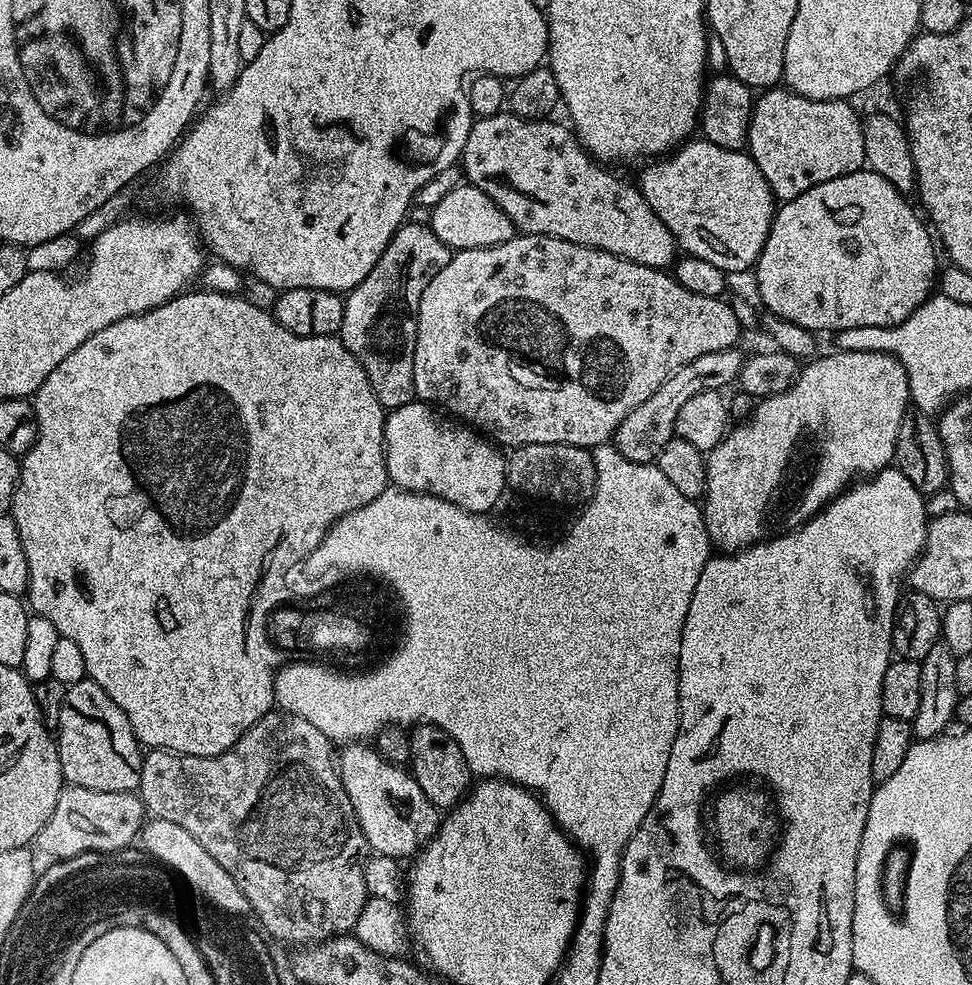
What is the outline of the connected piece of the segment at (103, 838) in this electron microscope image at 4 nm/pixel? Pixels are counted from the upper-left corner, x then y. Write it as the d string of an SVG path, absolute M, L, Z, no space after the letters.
M65 785L59 794L54 814L36 839L51 859L64 859L83 852L109 852L133 843L146 823L144 801L136 792L99 792Z

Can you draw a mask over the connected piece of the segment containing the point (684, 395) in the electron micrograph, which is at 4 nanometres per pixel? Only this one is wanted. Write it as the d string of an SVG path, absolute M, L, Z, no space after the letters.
M739 347L727 348L694 358L694 362L682 366L670 378L666 378L666 382L662 382L662 386L658 386L653 396L642 402L642 406L630 410L630 414L626 414L623 422L616 427L614 437L616 449L620 451L622 458L630 458L630 462L653 463L662 446L666 446L666 442L672 440L678 410L682 410L688 399L694 398L694 394L724 390L727 384L737 383L746 359L745 353L742 354L740 351Z

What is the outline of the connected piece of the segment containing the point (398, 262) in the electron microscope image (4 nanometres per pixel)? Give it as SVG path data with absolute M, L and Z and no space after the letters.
M405 222L392 235L386 250L382 250L382 258L378 258L378 262L374 262L374 270L370 270L370 274L366 274L366 278L362 278L362 282L358 287L344 296L344 313L342 314L342 326L340 327L338 338L346 346L346 350L350 350L350 354L354 354L354 358L358 358L362 370L366 370L366 378L370 378L370 386L374 386L374 394L378 394L378 402L385 410L406 406L417 399L416 387L414 386L414 342L416 341L418 306L422 298L422 290L426 290L430 278L434 278L434 274L438 274L438 270L442 270L442 266L446 266L446 262L450 262L452 253L453 249L448 248L446 242L442 242L442 238L438 238L438 234L434 234L434 230L427 223L411 224L411 222Z

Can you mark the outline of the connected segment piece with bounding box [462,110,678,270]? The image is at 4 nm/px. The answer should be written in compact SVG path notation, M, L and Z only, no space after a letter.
M511 110L473 119L462 157L463 175L467 183L490 197L521 233L557 236L566 242L606 250L642 266L671 269L678 259L678 245L662 218L650 210L650 202L646 202L639 187L635 183L627 184L614 173L607 172L603 163L593 160L584 151L576 139L575 131L567 123L555 124L553 120L524 120Z

